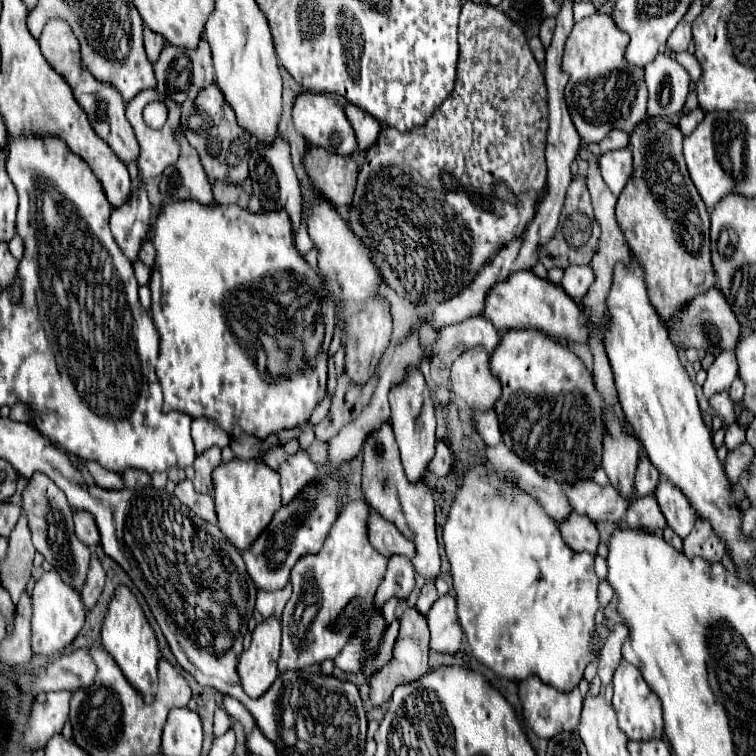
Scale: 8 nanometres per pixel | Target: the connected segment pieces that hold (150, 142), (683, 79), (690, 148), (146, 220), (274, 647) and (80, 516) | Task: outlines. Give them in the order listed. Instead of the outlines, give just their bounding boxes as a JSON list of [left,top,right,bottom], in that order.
[[127,89,181,177],[645,55,689,115],[685,113,739,211],[111,189,153,261],[237,619,281,697],[73,511,99,545]]

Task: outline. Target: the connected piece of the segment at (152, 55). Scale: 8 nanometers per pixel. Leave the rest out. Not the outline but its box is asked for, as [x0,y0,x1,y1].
[145,27,165,63]

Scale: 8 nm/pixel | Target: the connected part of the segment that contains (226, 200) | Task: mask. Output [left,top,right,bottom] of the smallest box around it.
[213,181,249,209]

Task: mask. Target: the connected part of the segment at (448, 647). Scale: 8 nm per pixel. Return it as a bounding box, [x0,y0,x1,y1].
[427,595,463,655]

